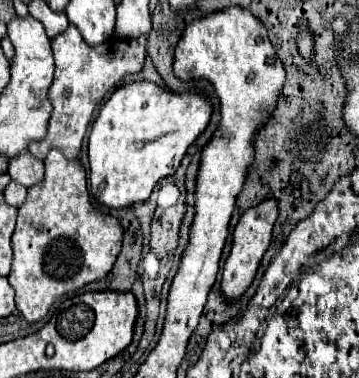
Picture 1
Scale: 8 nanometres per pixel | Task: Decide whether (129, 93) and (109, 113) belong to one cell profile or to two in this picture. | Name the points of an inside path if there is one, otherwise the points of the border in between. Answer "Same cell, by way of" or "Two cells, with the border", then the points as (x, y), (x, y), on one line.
Same cell, by way of (125, 117)

